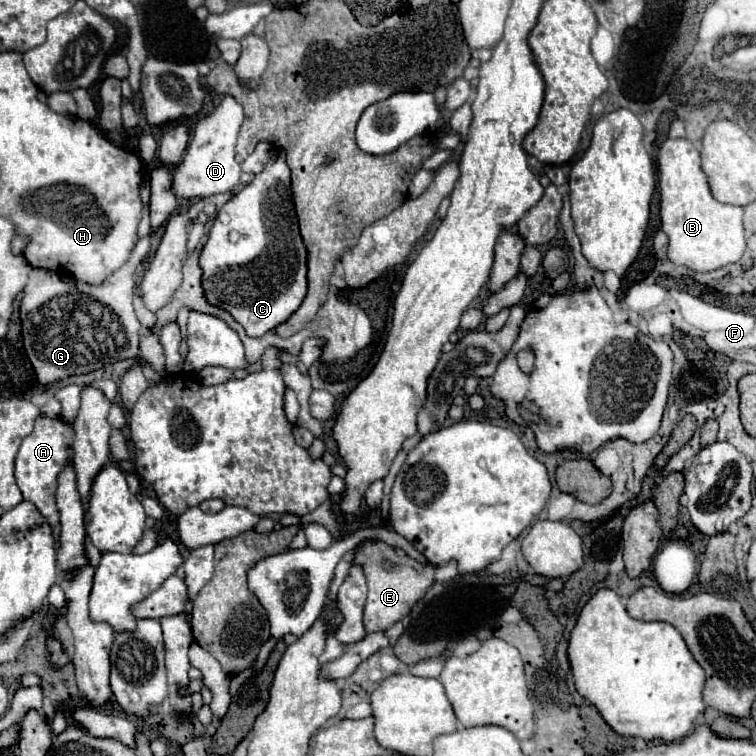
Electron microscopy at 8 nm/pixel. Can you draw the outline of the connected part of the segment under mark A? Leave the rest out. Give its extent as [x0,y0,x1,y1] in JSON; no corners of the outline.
[14,415,72,543]

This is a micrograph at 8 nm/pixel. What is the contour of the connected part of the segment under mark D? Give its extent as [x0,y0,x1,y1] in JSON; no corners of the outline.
[170,97,244,199]

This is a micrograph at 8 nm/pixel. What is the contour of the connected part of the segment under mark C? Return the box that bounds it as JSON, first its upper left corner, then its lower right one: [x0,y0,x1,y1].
[200,151,308,337]

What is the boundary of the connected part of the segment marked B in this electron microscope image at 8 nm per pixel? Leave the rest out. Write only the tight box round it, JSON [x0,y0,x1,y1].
[656,139,744,271]

